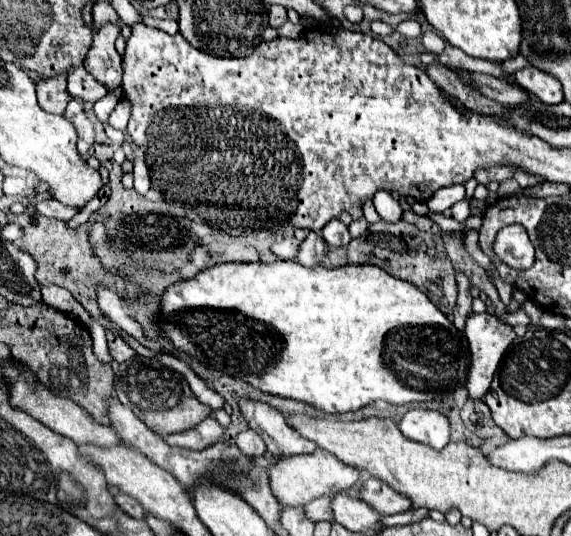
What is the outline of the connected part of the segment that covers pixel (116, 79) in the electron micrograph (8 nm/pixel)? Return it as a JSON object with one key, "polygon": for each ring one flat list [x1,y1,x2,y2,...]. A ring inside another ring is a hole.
{"polygon":[[104,24,94,34,94,42,84,64,84,68,90,74,94,74,96,80,102,80,102,84,108,84,108,88,112,90,122,84,122,58,114,48,118,36,120,36,120,26]]}

